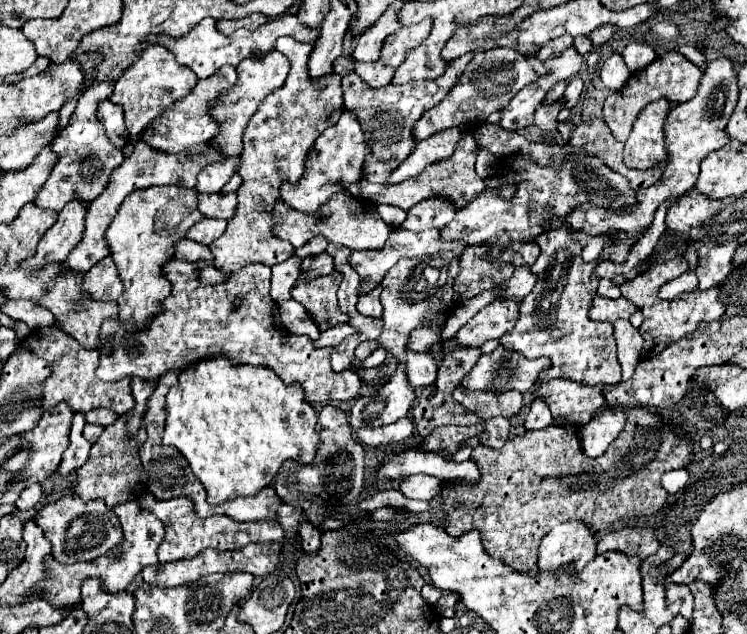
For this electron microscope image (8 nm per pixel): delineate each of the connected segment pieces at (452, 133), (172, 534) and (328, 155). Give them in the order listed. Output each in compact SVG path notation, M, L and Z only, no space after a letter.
M449 127L445 131L439 131L439 133L431 135L431 137L427 137L425 141L419 141L417 149L411 153L411 157L407 157L399 165L399 169L395 169L389 175L385 185L401 183L401 181L405 181L409 177L417 177L427 165L451 157L457 143L459 143L459 139L461 139L461 131L457 127Z
M145 493L139 499L145 507L149 507L165 525L165 539L161 541L157 555L161 563L185 559L185 557L195 557L201 553L201 549L213 547L213 549L241 549L247 543L259 543L259 541L283 541L283 529L277 521L249 521L249 523L239 523L231 517L225 515L213 515L213 517L199 517L193 509L193 501L189 497L177 497L171 501L157 501L151 493Z
M345 111L337 125L325 129L321 137L317 137L315 147L311 149L309 163L305 163L305 173L297 185L283 185L281 197L297 211L303 213L315 213L323 203L329 201L329 197L337 191L347 191L351 183L357 183L361 179L361 165L365 157L365 141L359 127L359 121L353 113Z

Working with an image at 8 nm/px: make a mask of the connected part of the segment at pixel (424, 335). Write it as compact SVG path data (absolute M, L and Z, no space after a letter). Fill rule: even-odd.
M421 325L413 329L407 349L409 351L431 351L437 343L441 343L441 333L429 325Z

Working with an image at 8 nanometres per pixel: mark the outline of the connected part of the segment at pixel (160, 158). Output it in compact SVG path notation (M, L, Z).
M139 137L133 139L135 141L135 151L129 159L123 161L121 167L117 167L111 175L111 181L107 185L107 189L89 205L87 215L85 215L85 231L83 231L83 239L75 245L75 249L69 253L69 257L65 259L65 263L61 263L61 273L87 273L97 261L101 261L103 257L109 255L109 249L105 245L105 229L109 227L109 223L113 221L113 217L117 215L119 205L123 203L123 199L133 193L135 189L141 187L153 187L153 185L181 185L181 187L195 187L197 183L197 173L215 161L223 161L221 153L217 151L209 151L209 145L199 145L193 149L187 149L185 153L179 155L169 155L169 153L153 153L153 149L147 149L147 145L141 145Z

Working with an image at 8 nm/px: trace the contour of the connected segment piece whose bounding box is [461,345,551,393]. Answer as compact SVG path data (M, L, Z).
M497 347L491 355L481 355L475 369L469 373L469 377L465 377L465 381L461 381L461 385L465 389L493 389L493 391L519 391L519 393L527 393L535 383L537 383L537 377L541 371L549 369L551 367L551 361L547 357L541 357L541 359L527 359L527 357L521 357L519 353L515 351L507 351L505 347Z

